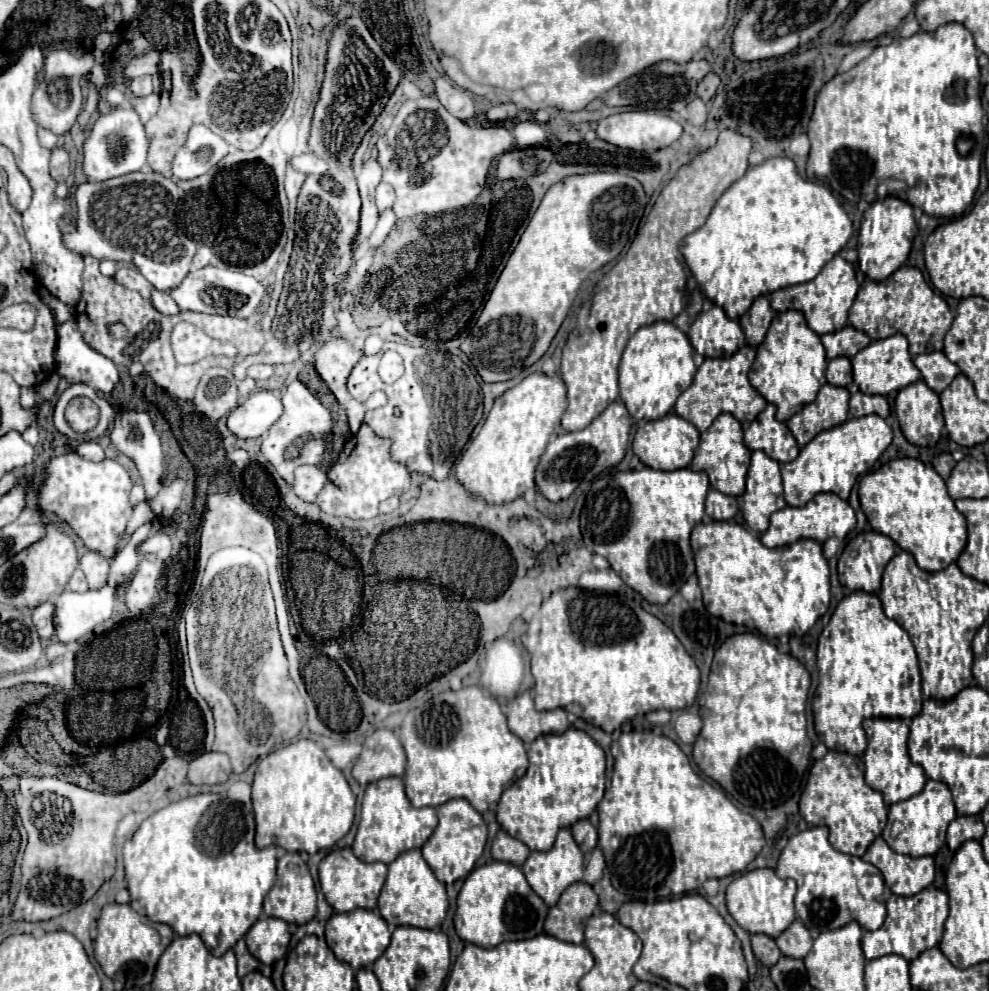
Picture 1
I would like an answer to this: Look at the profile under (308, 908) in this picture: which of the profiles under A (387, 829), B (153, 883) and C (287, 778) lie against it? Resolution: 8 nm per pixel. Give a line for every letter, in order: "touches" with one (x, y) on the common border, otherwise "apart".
A: apart
B: touches (272, 885)
C: touches (293, 851)

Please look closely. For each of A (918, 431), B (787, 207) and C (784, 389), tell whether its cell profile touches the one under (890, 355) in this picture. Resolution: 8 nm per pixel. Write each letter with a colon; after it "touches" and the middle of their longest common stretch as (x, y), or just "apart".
A: touches (907, 385)
B: apart
C: apart

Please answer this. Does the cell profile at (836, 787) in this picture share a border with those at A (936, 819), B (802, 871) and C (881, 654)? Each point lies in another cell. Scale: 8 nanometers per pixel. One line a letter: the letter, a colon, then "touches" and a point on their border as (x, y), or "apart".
A: touches (886, 820)
B: touches (831, 843)
C: touches (845, 751)

